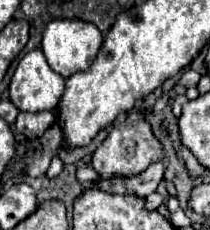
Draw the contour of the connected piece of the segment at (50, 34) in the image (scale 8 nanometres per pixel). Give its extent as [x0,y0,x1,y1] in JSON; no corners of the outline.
[42,19,102,79]

